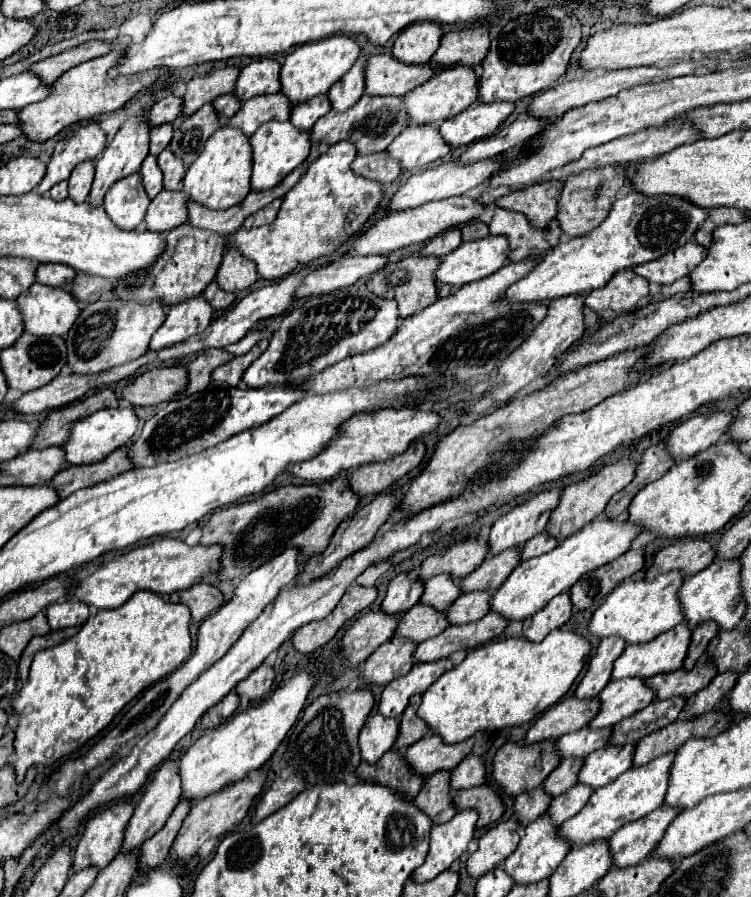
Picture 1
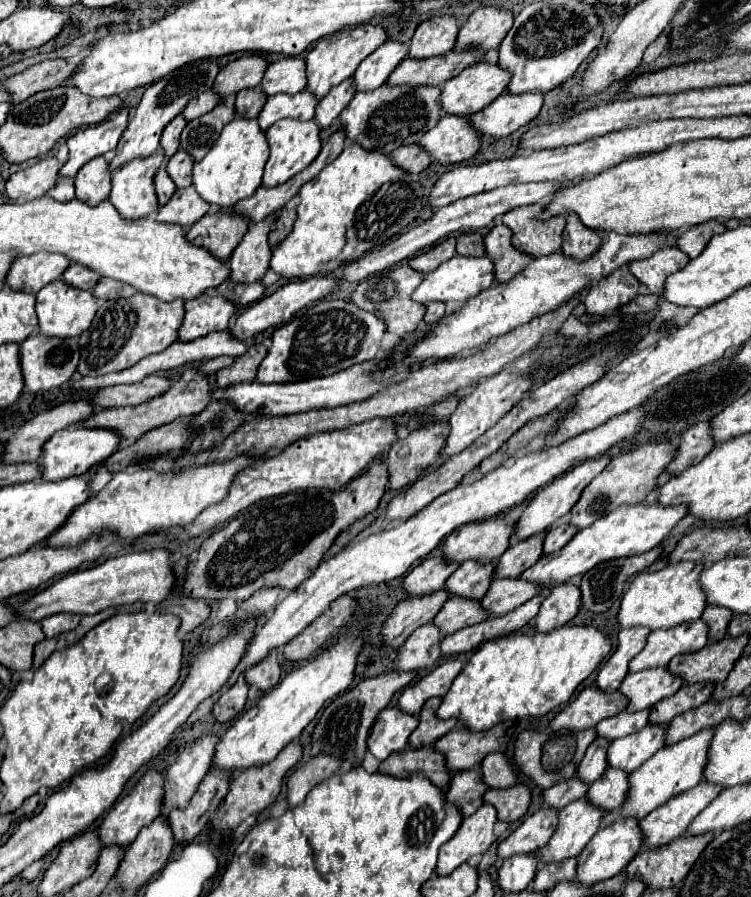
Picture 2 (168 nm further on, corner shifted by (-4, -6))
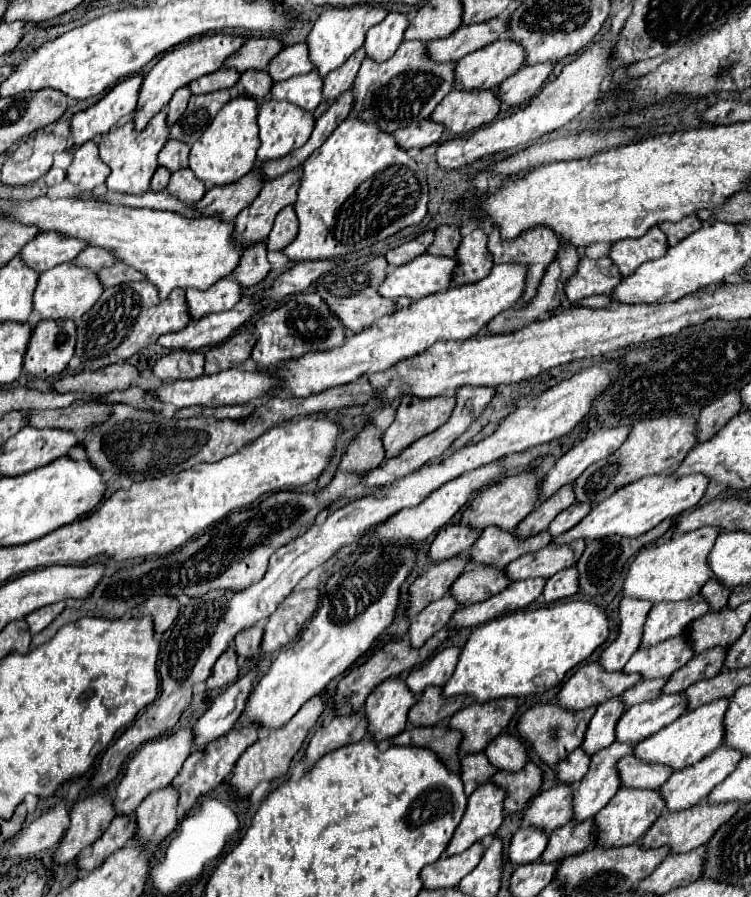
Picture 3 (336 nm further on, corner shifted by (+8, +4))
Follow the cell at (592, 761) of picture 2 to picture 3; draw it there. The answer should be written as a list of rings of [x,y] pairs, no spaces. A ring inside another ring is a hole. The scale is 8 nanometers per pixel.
[[[614,697],[612,701],[606,701],[596,709],[596,715],[590,721],[586,739],[582,743],[586,753],[594,755],[596,751],[600,751],[616,741],[616,723],[624,711],[626,711],[624,701],[620,701],[620,697]]]

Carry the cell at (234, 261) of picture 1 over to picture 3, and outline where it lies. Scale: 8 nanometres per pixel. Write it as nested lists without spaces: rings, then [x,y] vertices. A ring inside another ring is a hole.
[[[302,167],[292,169],[276,179],[268,179],[260,195],[236,217],[236,237],[246,247],[254,241],[266,239],[276,213],[296,203],[296,191],[300,187]]]

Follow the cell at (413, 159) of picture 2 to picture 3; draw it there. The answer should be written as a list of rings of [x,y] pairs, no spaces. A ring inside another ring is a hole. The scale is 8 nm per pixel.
[[[424,119],[420,121],[420,125],[410,125],[404,129],[398,129],[394,133],[398,145],[402,149],[424,149],[432,143],[438,143],[444,137],[444,125],[432,121],[432,119]]]

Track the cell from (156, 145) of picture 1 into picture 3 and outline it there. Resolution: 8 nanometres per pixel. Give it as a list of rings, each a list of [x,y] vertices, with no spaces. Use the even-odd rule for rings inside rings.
[[[184,85],[180,91],[174,93],[174,97],[170,99],[170,103],[166,107],[166,111],[168,111],[168,127],[172,127],[176,123],[176,119],[184,113],[190,95],[192,95],[192,91],[188,89],[188,85]]]

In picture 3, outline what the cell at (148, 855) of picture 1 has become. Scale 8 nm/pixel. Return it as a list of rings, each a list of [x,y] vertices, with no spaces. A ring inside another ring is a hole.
[[[232,729],[226,735],[218,737],[216,741],[210,741],[208,745],[204,745],[204,749],[192,751],[192,755],[186,759],[182,771],[176,775],[176,779],[172,781],[172,785],[180,791],[180,809],[190,811],[194,807],[194,803],[210,793],[212,789],[216,789],[234,769],[238,757],[252,745],[258,741],[258,729]]]

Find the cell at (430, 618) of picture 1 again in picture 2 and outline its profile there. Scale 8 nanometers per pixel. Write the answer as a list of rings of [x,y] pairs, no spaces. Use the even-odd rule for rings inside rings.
[[[450,597],[432,621],[436,623],[436,627],[440,627],[442,635],[450,635],[450,633],[456,633],[468,625],[476,625],[476,623],[484,621],[486,617],[488,615],[484,611],[480,611],[478,601]]]

